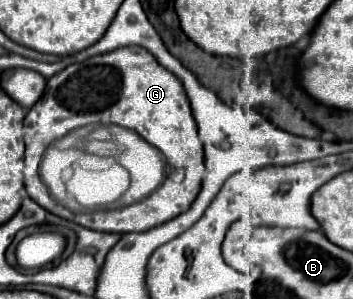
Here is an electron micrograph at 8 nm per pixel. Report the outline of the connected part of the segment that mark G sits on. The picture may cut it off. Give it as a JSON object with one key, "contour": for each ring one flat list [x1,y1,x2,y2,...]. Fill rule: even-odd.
{"contour":[[129,45,103,55,89,57,81,63,73,63,53,75,41,99,29,109,23,121,25,129,25,191,29,197,41,205,45,211,73,221,81,227,105,233,133,233,153,229,189,209,201,189,201,173,203,173,203,145,197,135,197,127,189,109,189,101,185,97,183,85,177,77,173,77,167,69,161,69,157,61,147,53,147,49],[91,125,121,125,137,131,145,141,155,145,167,161,167,179,159,189,155,189,149,197,139,203,133,203,123,209,113,211,95,211,95,213,73,213,59,203,55,203,45,185,39,179,37,167,47,145,69,131]]}

